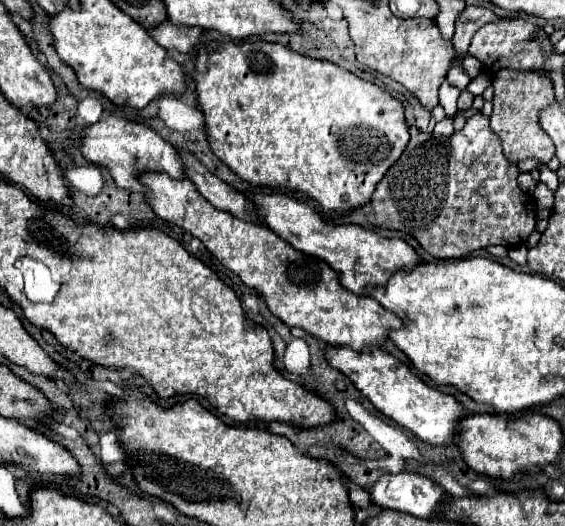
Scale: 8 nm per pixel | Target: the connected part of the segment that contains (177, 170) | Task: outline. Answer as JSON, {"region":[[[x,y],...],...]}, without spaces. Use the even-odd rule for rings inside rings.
{"region":[[[119,116],[101,118],[97,124],[85,128],[81,140],[81,152],[89,162],[109,168],[115,184],[131,192],[147,194],[147,188],[141,182],[141,174],[145,172],[167,172],[175,180],[185,178],[185,166],[181,154],[173,144],[163,140],[155,130],[147,128],[145,124],[131,122]]]}

